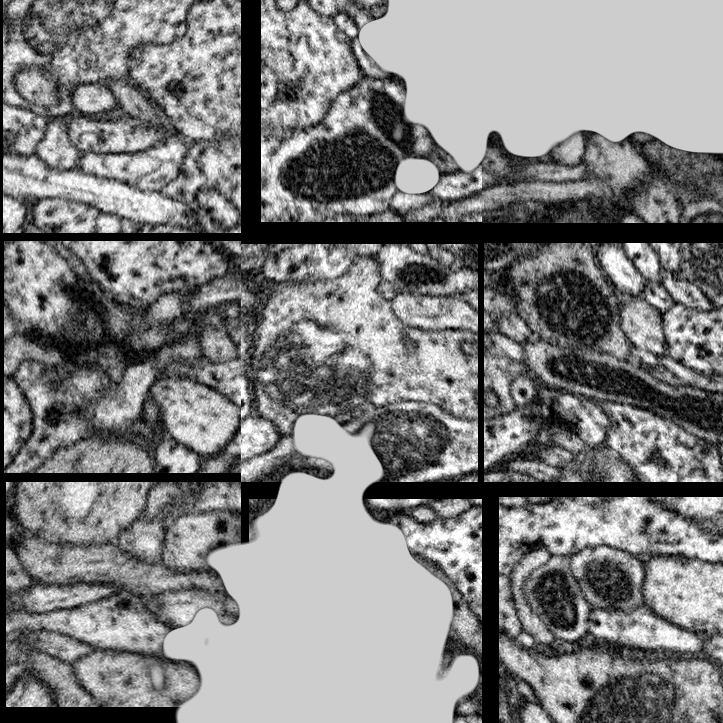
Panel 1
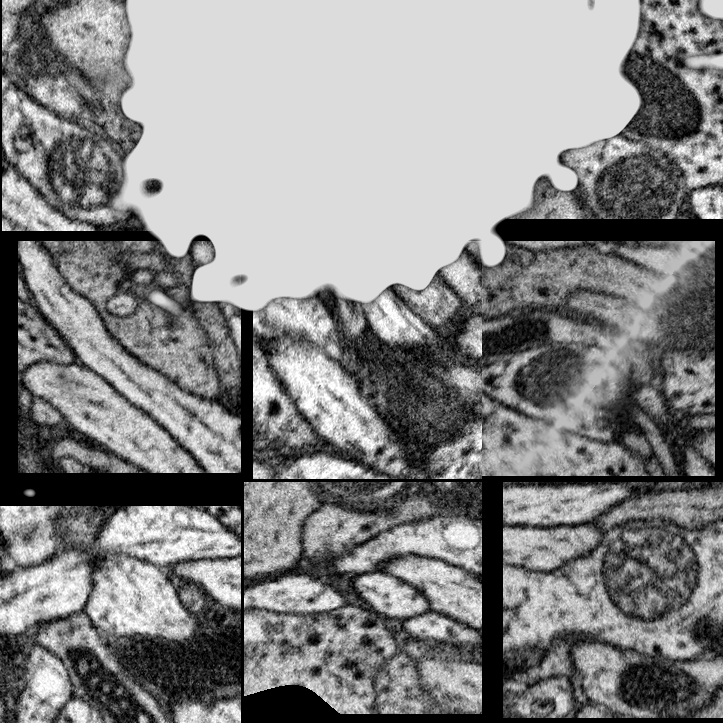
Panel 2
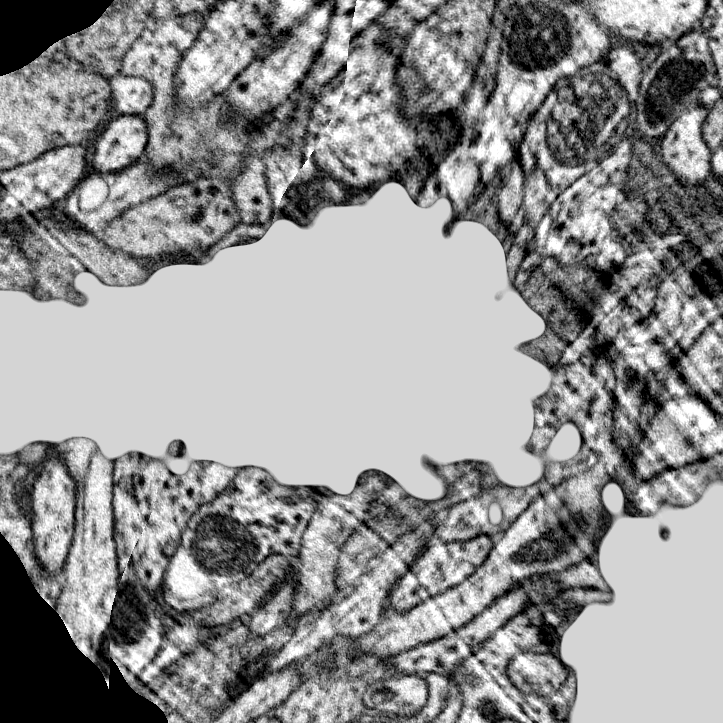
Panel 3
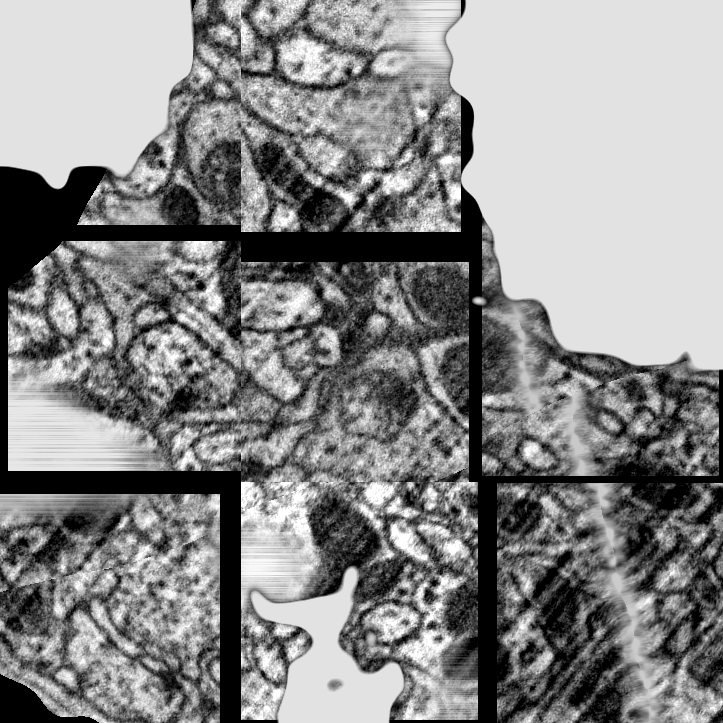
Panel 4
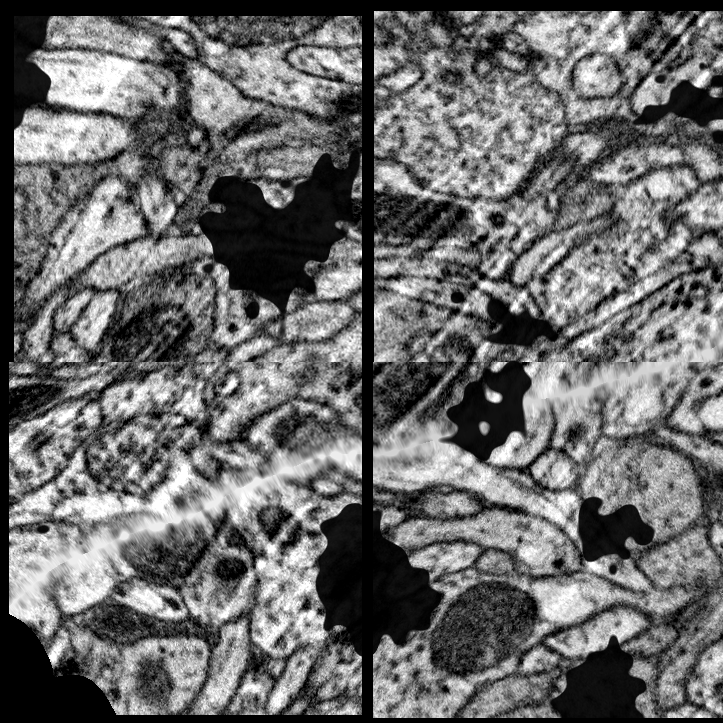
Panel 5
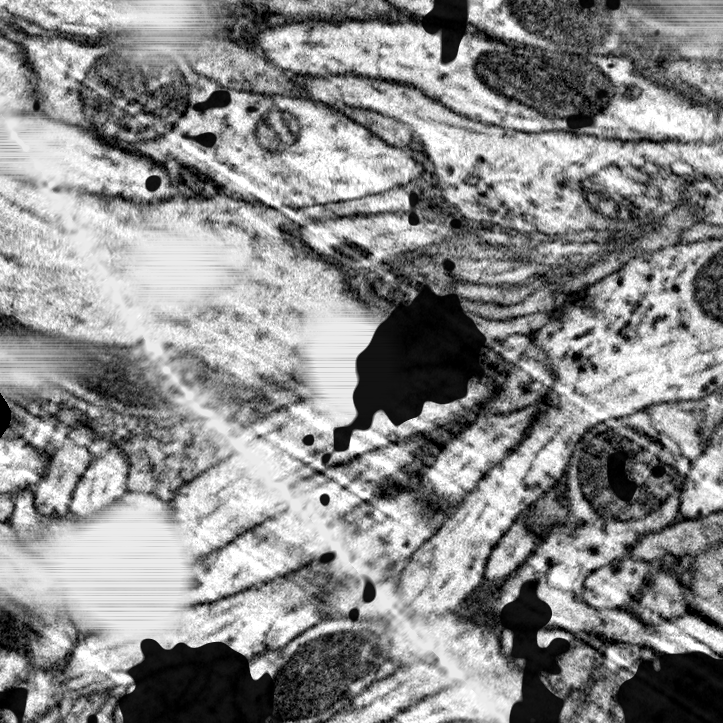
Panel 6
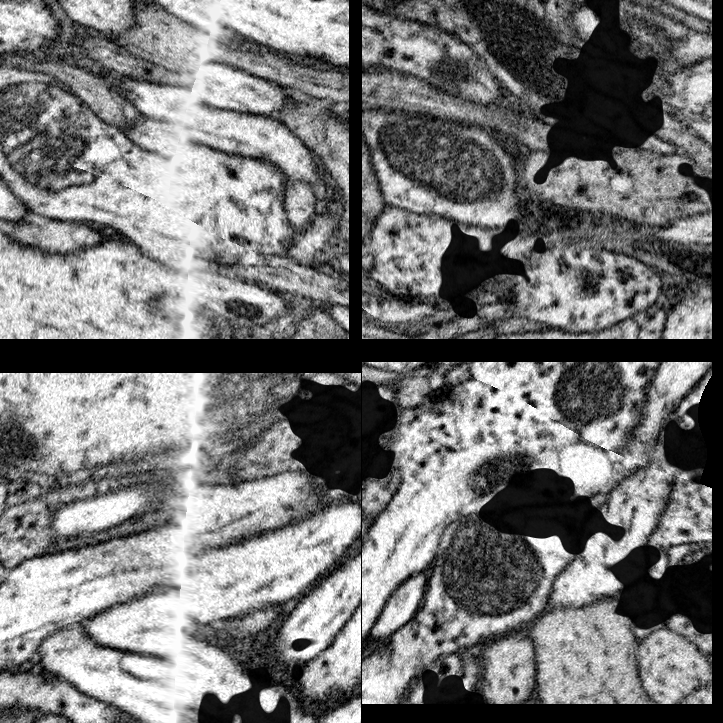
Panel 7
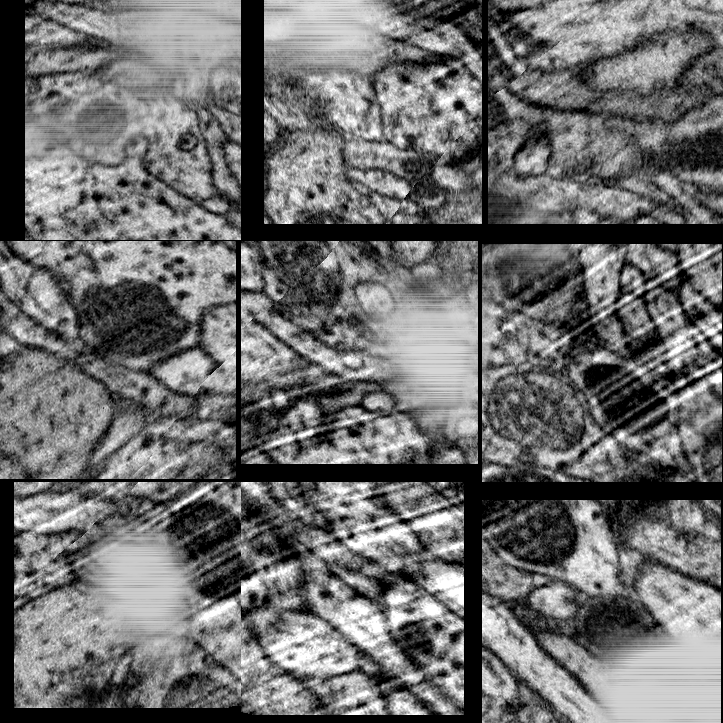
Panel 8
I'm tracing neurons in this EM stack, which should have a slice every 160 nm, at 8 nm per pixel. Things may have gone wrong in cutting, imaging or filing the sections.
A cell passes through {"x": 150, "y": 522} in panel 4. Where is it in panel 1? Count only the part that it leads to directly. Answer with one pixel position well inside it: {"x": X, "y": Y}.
{"x": 150, "y": 170}

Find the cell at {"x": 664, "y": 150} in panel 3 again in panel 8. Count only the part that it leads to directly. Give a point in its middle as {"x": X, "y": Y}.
{"x": 601, "y": 275}

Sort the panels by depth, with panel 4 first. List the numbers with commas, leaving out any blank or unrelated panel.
4, 1, 5, 8, 3, 2, 7, 6

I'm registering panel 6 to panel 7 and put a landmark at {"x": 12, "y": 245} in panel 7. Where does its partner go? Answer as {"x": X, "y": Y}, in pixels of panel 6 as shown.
{"x": 104, "y": 206}

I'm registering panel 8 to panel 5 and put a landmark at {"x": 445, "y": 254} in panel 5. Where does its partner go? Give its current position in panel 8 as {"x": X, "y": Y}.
{"x": 301, "y": 128}

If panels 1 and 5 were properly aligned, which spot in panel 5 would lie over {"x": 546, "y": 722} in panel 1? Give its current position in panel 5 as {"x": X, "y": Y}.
{"x": 232, "y": 708}

